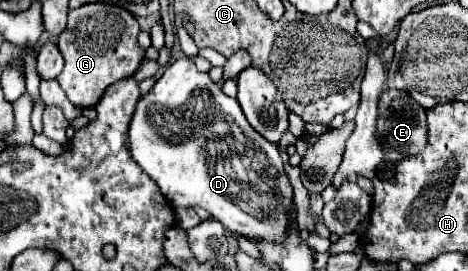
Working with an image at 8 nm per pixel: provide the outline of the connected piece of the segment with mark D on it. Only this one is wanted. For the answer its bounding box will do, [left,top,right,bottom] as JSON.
[129,57,295,243]

